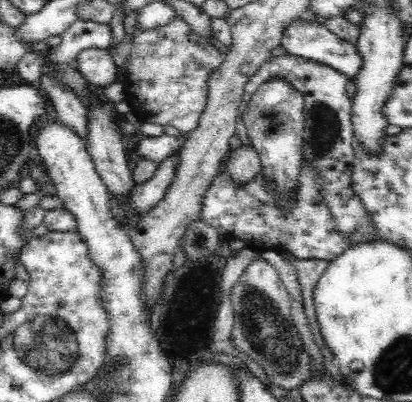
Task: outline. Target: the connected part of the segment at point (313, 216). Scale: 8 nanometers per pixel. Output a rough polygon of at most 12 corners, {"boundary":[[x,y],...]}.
{"boundary":[[303,162],[285,215],[262,171],[214,178],[201,219],[258,253],[333,261],[352,246],[334,228]]}

